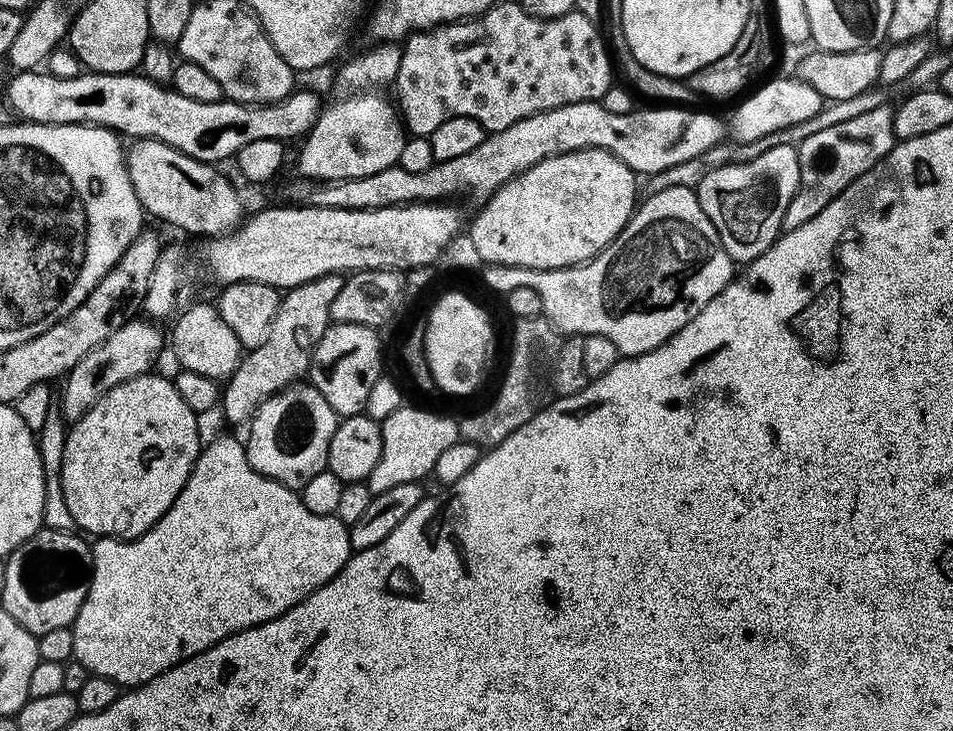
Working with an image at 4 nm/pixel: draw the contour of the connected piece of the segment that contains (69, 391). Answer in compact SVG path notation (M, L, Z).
M133 318L124 321L121 328L114 330L114 334L110 334L110 338L106 338L106 342L102 342L97 348L90 350L90 354L86 354L86 358L82 358L82 362L78 362L78 366L69 370L63 381L65 384L62 416L65 421L75 422L78 418L82 418L82 414L86 414L86 410L90 410L90 406L94 406L94 402L98 402L98 398L102 398L110 390L114 390L114 386L118 386L130 378L149 375L155 369L152 367L155 366L160 351L163 348L165 351L166 336L165 333L164 336L160 333L160 328L156 325L159 323L148 318L140 319Z

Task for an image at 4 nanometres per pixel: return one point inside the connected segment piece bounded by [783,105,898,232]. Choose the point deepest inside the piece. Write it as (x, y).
(834, 158)

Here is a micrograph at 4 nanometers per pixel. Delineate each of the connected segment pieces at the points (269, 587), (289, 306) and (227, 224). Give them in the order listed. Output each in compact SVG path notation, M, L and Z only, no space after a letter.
M220 436L203 445L200 456L196 459L194 470L182 486L178 498L162 514L162 518L149 532L143 532L135 540L122 540L119 538L100 538L91 545L92 550L92 577L86 594L86 602L82 602L82 610L78 610L76 623L71 630L74 634L75 659L86 666L89 673L102 678L110 678L114 683L125 689L139 688L148 684L150 678L170 670L176 664L188 660L191 656L205 652L210 646L222 642L222 638L230 638L230 634L241 632L247 628L254 628L257 624L265 624L278 618L286 610L290 610L298 602L302 602L314 590L318 590L326 582L330 582L344 568L344 563L352 555L354 549L348 537L349 525L343 524L335 516L319 516L310 514L306 506L302 506L299 495L293 489L280 484L277 480L270 480L267 476L258 474L250 466L248 450L243 443L240 444L232 436Z
M337 274L335 276L323 276L314 278L305 284L299 284L296 288L289 288L280 297L280 305L274 314L274 322L270 322L270 334L262 346L251 349L241 359L240 367L236 368L234 374L229 376L222 388L222 409L224 416L232 424L247 425L251 421L253 414L274 394L278 394L282 389L289 388L291 384L303 381L309 375L312 367L312 355L326 330L333 323L331 318L331 306L338 292L342 290L345 277Z
M136 140L133 145L126 152L128 173L140 205L149 217L157 216L192 236L203 238L222 236L241 226L244 204L217 165L204 164L157 140Z

